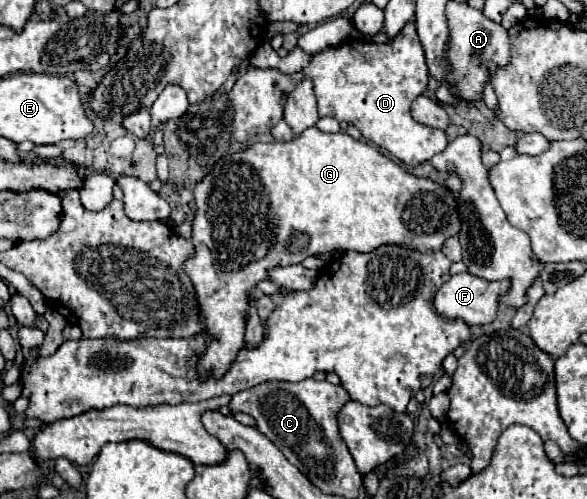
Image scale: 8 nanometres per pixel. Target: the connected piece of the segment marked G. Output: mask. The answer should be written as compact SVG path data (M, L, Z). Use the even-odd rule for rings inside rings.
M311 126L305 132L301 132L299 136L295 136L289 142L255 142L251 144L247 150L241 150L237 154L231 154L231 158L221 158L213 170L209 174L205 174L205 178L201 178L201 182L197 182L197 186L193 188L195 194L195 202L197 202L197 214L193 218L193 236L191 242L193 246L203 244L209 248L209 252L213 254L193 254L191 258L187 258L183 262L183 270L189 274L195 294L197 294L197 302L199 302L199 316L201 316L201 324L203 324L203 332L207 336L207 344L205 350L199 354L199 358L195 360L195 372L199 376L201 382L205 380L217 380L223 378L229 372L229 366L233 366L233 362L237 360L239 350L245 346L245 326L247 326L247 316L249 316L249 308L251 308L251 292L253 288L263 282L269 280L269 270L275 266L289 266L289 264L299 264L303 262L307 256L317 256L323 252L333 252L333 250L355 250L355 252L371 252L381 244L399 244L399 246L407 246L407 248L415 248L419 252L437 252L441 248L441 244L445 242L445 238L455 236L459 232L459 218L457 218L457 208L455 208L455 198L449 190L445 190L441 184L435 184L431 180L425 178L417 178L409 172L405 172L399 164L395 164L391 158L387 158L385 154L381 154L375 146L353 140L351 136L337 132L337 134L325 134L319 128Z

